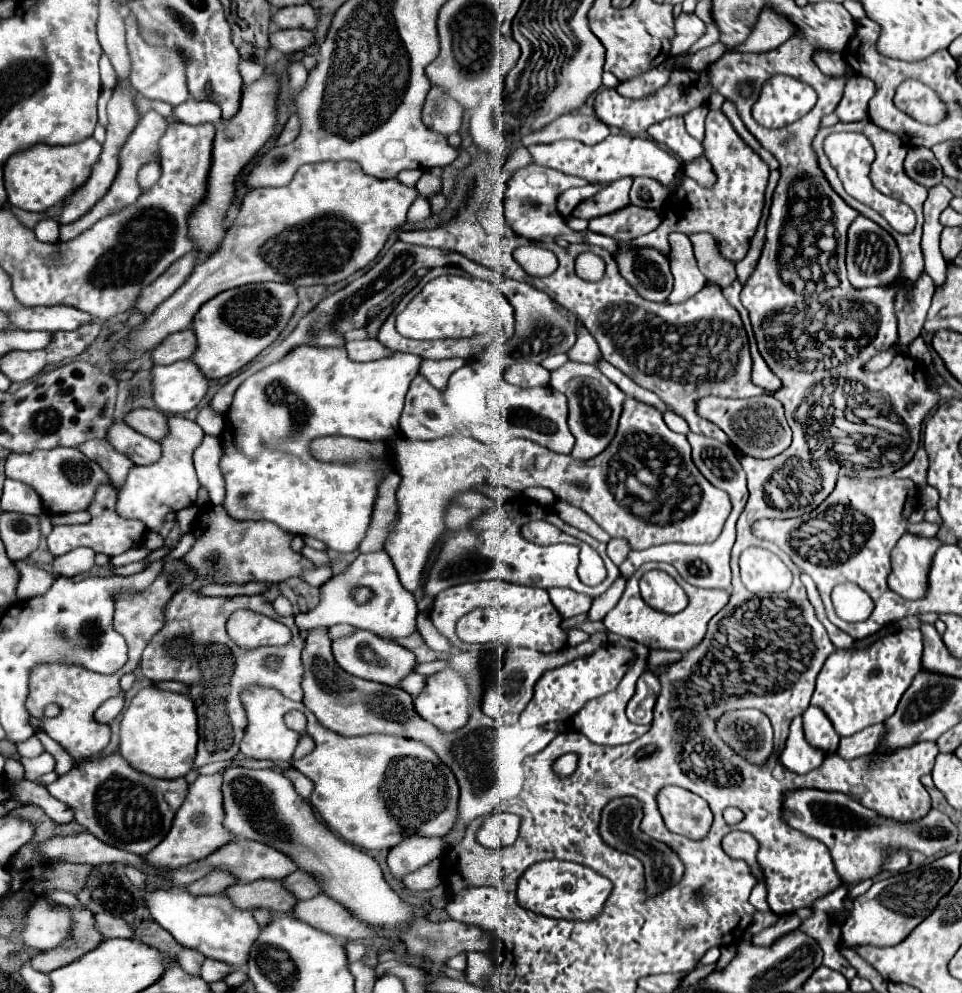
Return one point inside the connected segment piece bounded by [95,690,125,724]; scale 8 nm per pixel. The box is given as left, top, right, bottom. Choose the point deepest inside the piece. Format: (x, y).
(110, 708)

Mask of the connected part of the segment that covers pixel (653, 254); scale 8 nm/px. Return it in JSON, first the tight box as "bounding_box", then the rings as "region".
{"bounding_box":[615,248,673,302],"region":[[[619,248],[615,256],[621,276],[629,286],[645,300],[665,302],[673,290],[673,276],[669,270],[669,260],[657,250],[625,250]]]}

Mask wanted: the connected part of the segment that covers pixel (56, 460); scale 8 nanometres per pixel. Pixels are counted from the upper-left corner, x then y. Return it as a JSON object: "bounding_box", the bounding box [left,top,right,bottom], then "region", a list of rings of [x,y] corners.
{"bounding_box":[5,448,109,514],"region":[[[53,448],[53,450],[33,450],[29,454],[11,452],[5,464],[7,478],[29,484],[41,498],[43,510],[47,514],[69,514],[77,510],[87,510],[93,502],[97,486],[107,484],[109,476],[89,460],[77,448]]]}

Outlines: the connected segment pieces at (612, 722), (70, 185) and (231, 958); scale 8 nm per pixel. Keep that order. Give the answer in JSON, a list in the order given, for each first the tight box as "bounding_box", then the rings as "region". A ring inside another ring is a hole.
[{"bounding_box":[571,633,682,746],"region":[[[609,633],[608,641],[615,646],[627,646],[631,648],[635,653],[635,659],[628,671],[625,672],[623,680],[619,682],[619,688],[617,688],[617,690],[613,690],[613,692],[609,692],[609,694],[605,694],[605,696],[599,696],[599,698],[595,698],[595,700],[591,700],[591,702],[587,702],[585,708],[581,708],[581,710],[573,716],[571,722],[573,722],[573,728],[575,728],[575,730],[579,730],[581,734],[585,734],[585,736],[587,736],[589,740],[593,740],[595,744],[601,744],[601,746],[619,746],[619,744],[629,744],[629,742],[637,740],[639,736],[649,731],[646,726],[634,724],[627,720],[627,714],[625,714],[627,702],[629,702],[631,696],[635,694],[636,682],[646,669],[647,660],[648,669],[655,672],[662,666],[678,661],[682,658],[682,655],[674,651],[650,650],[649,652],[649,649],[645,646],[614,633]]]},{"bounding_box":[5,138,101,212],"region":[[[85,138],[69,146],[49,146],[35,144],[27,150],[11,154],[5,162],[5,188],[9,194],[9,204],[29,212],[43,212],[49,206],[67,198],[81,182],[89,178],[91,164],[97,162],[101,154],[101,144],[95,138]]]},{"bounding_box":[145,890,259,968],"region":[[[157,890],[145,894],[145,902],[151,916],[167,930],[171,936],[187,948],[197,948],[205,958],[225,962],[233,968],[247,964],[251,948],[259,938],[259,924],[247,910],[237,910],[225,896],[191,896],[185,890]]]}]

